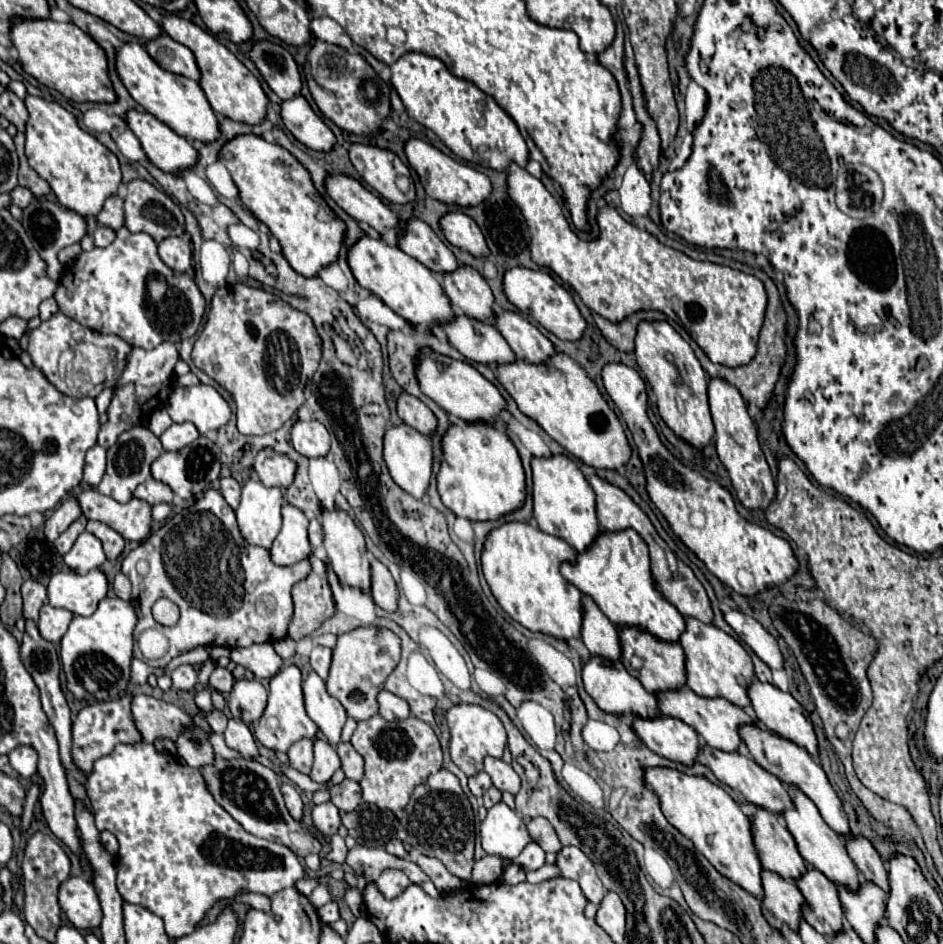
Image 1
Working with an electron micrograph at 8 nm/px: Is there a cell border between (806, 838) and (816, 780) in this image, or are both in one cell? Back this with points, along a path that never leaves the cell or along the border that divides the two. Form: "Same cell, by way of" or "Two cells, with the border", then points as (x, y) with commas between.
Two cells, with the border (787, 786), (791, 785), (799, 788), (809, 800), (815, 803), (823, 820), (839, 836), (842, 836), (842, 839), (847, 840)

